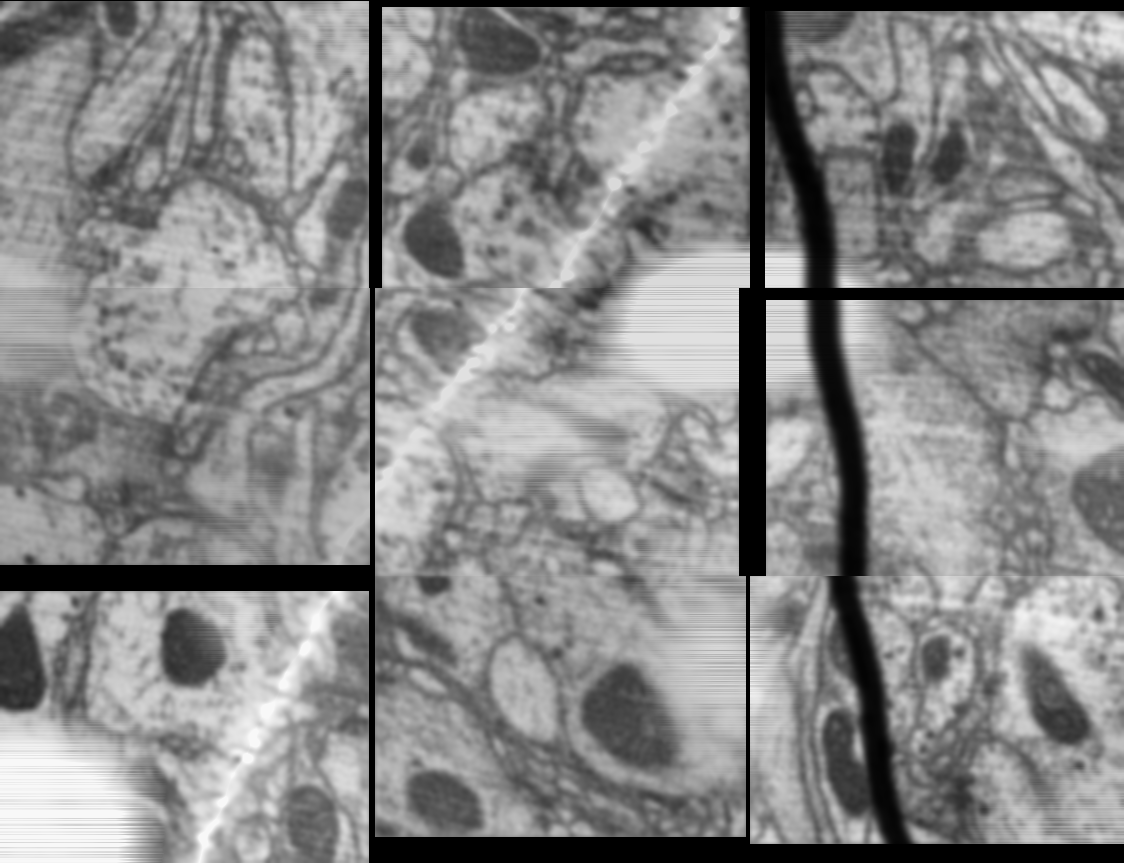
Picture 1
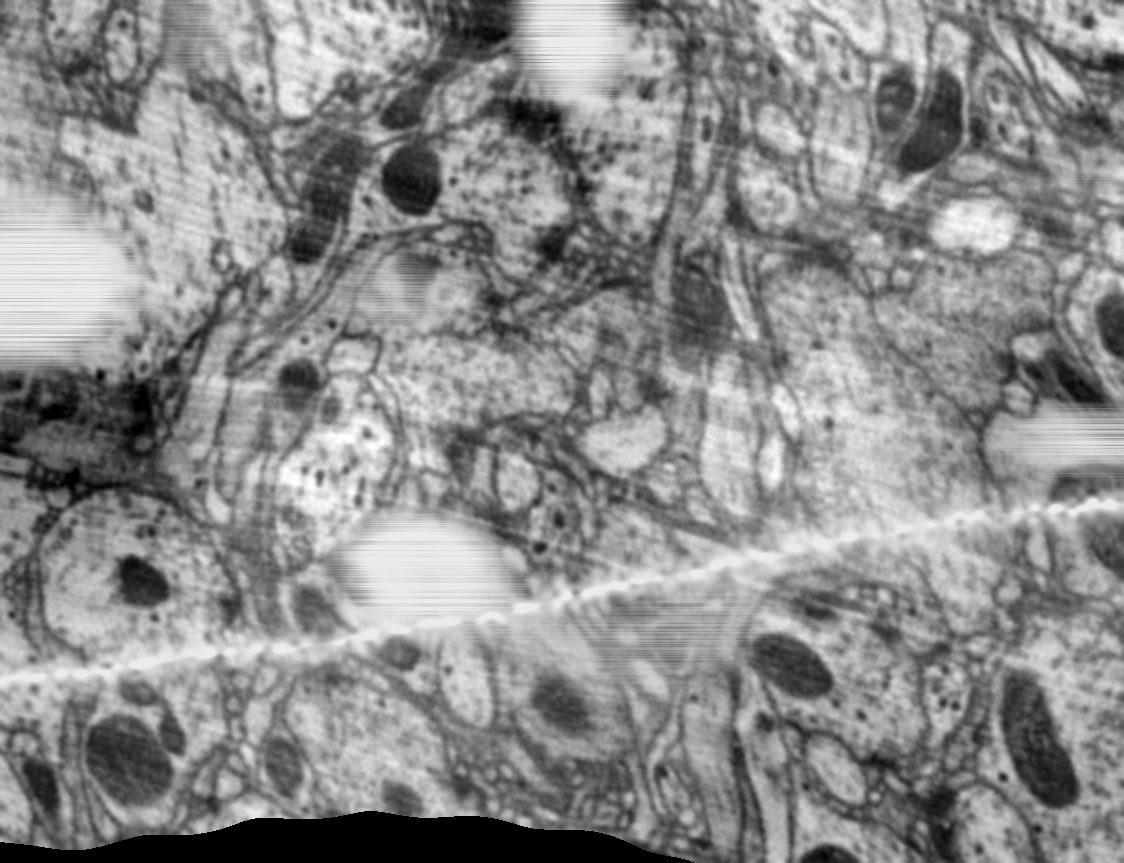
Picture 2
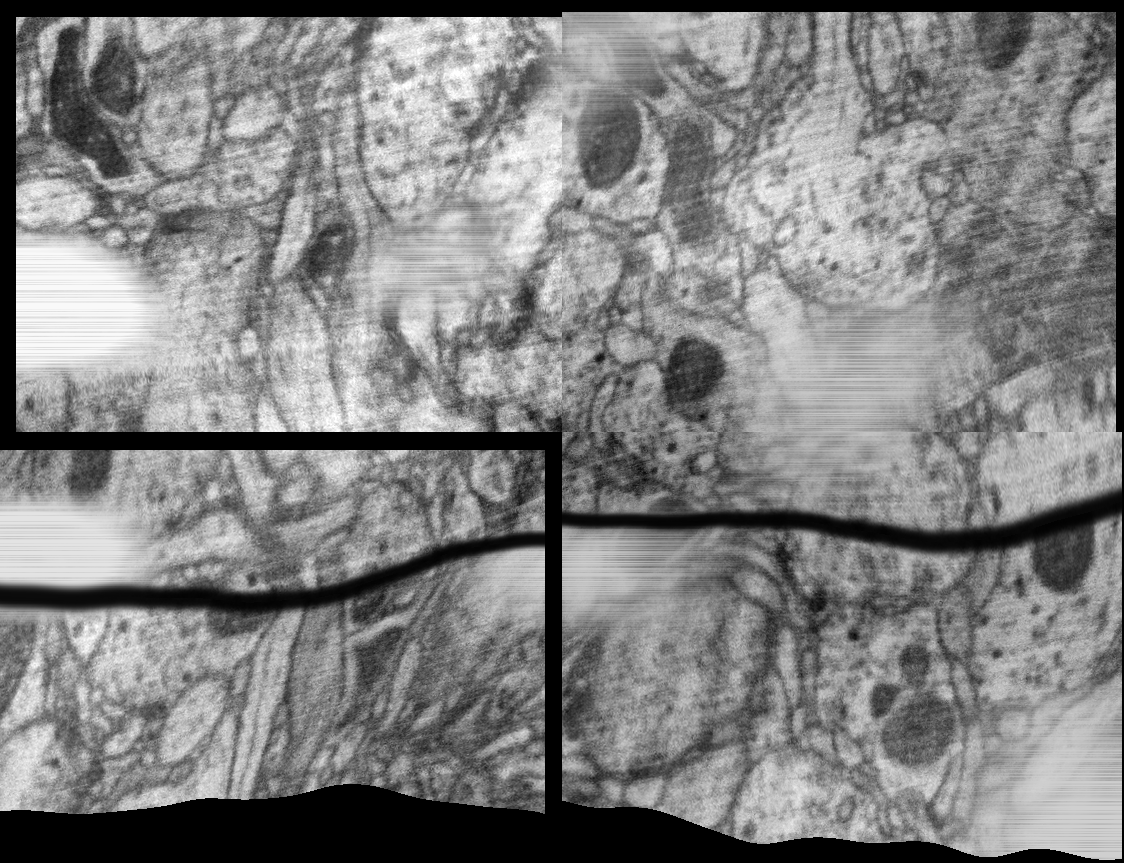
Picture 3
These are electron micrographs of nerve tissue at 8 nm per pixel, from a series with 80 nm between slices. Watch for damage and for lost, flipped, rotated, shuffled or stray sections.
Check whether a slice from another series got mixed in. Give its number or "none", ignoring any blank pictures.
none

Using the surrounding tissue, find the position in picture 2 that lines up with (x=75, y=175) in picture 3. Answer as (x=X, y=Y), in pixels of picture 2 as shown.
(x=934, y=193)

